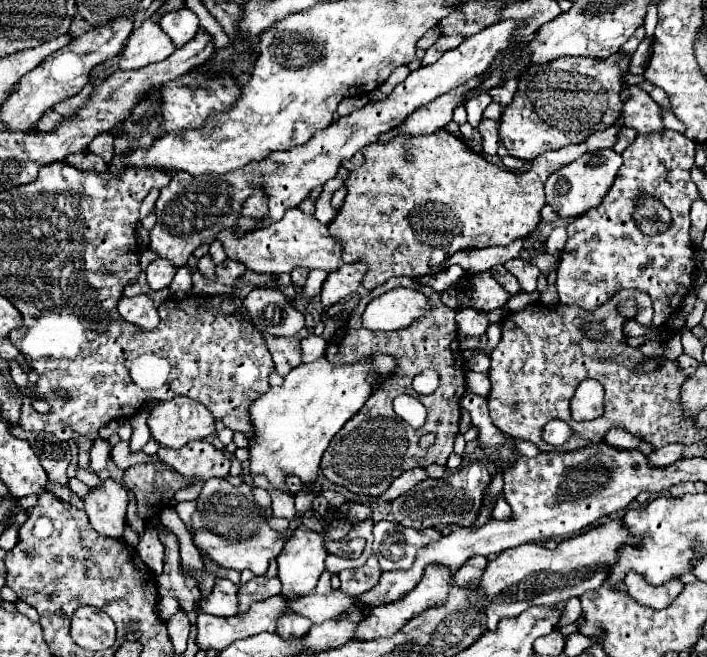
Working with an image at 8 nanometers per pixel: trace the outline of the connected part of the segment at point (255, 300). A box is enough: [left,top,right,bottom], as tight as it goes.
[244,289,304,337]

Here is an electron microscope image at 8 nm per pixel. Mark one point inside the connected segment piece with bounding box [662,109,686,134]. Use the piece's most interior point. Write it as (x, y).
(670, 120)

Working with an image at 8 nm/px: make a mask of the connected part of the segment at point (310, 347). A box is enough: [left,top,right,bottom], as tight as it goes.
[302,333,326,363]

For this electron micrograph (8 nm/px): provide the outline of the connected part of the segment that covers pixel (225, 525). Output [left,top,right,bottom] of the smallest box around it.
[192,477,284,575]

